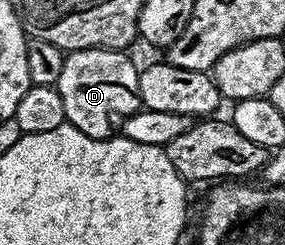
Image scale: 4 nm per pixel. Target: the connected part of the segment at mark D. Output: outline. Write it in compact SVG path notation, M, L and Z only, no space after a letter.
M87 48L65 55L62 74L58 74L54 86L62 98L65 121L82 130L82 134L95 140L107 140L113 135L114 122L140 111L140 68L128 55L118 48Z

